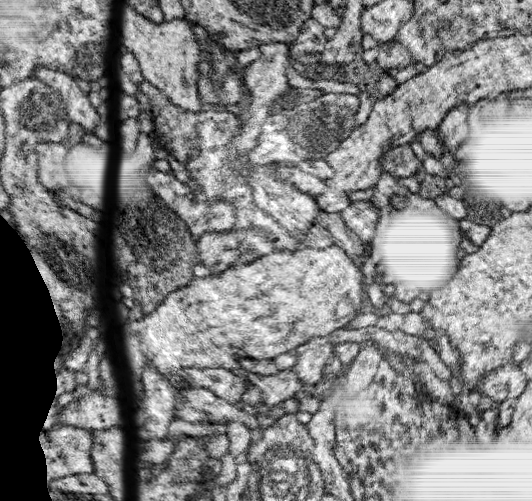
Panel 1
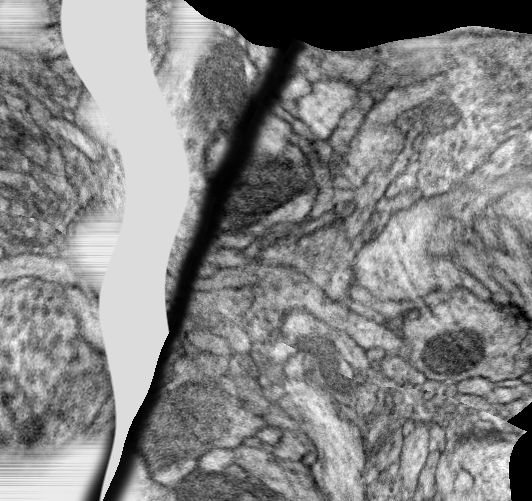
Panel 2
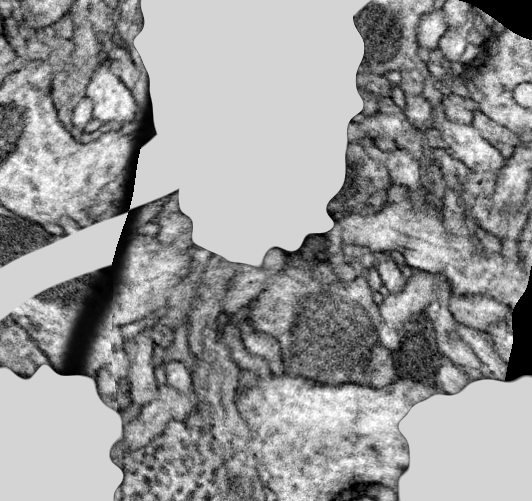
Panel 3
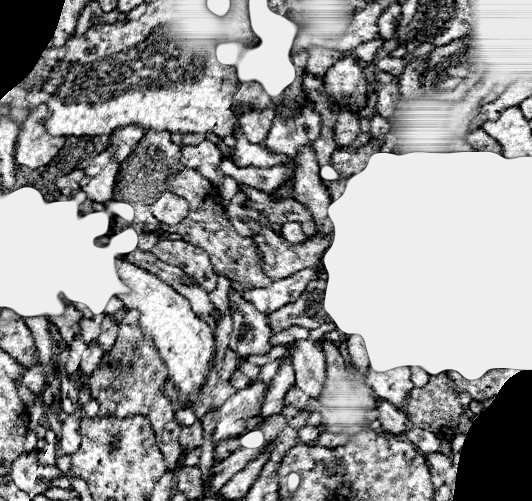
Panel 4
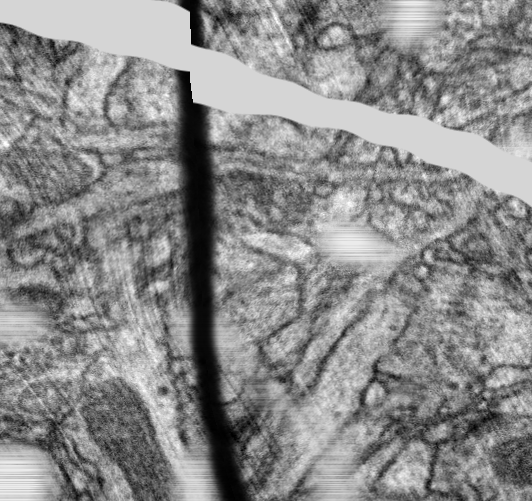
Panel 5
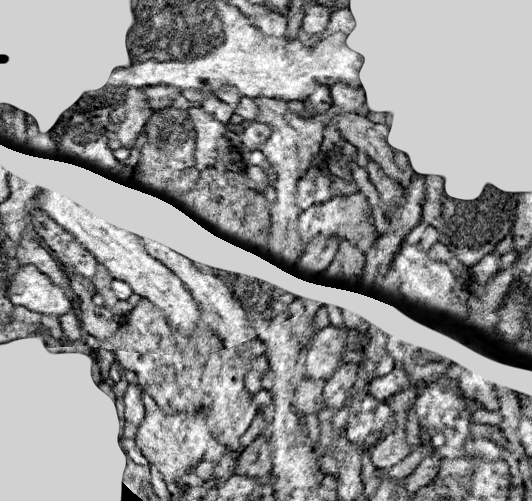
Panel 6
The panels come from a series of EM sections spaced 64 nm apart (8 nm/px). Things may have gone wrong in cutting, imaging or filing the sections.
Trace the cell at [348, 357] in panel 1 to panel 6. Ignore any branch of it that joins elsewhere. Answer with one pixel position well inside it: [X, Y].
[272, 24]

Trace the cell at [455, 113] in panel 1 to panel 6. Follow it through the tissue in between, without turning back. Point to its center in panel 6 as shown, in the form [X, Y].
[138, 115]

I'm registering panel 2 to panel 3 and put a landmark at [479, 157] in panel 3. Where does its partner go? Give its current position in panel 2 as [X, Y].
[407, 477]

